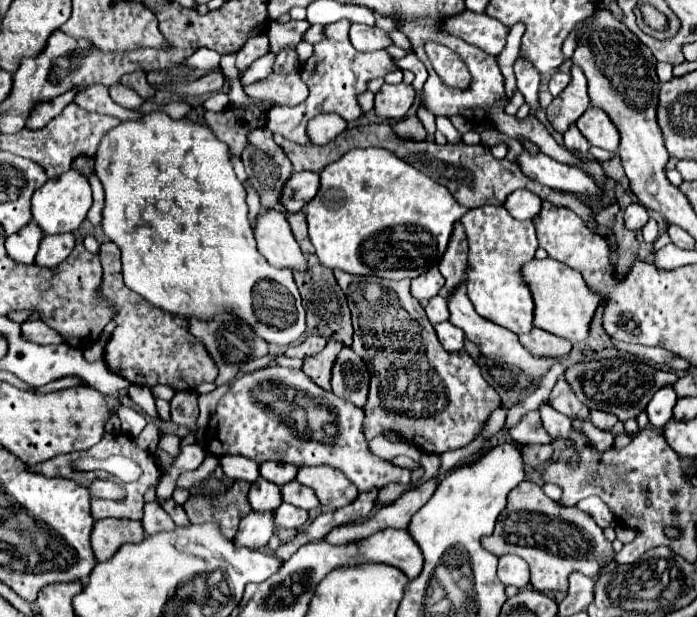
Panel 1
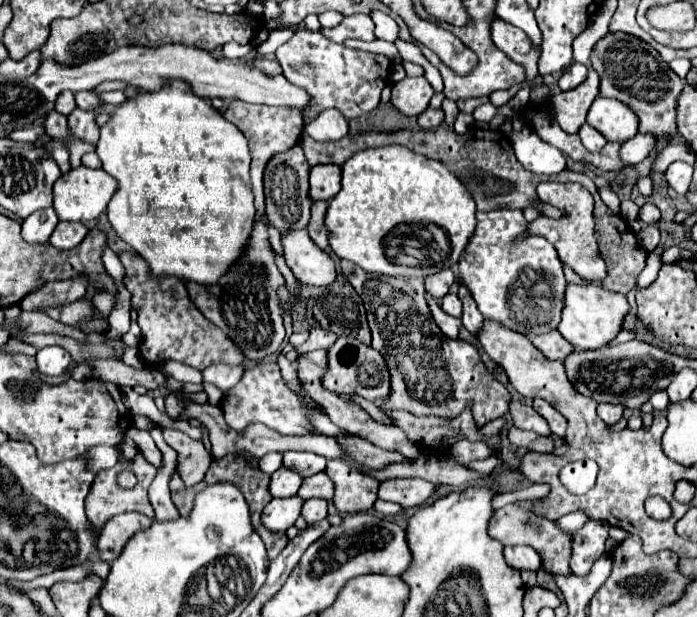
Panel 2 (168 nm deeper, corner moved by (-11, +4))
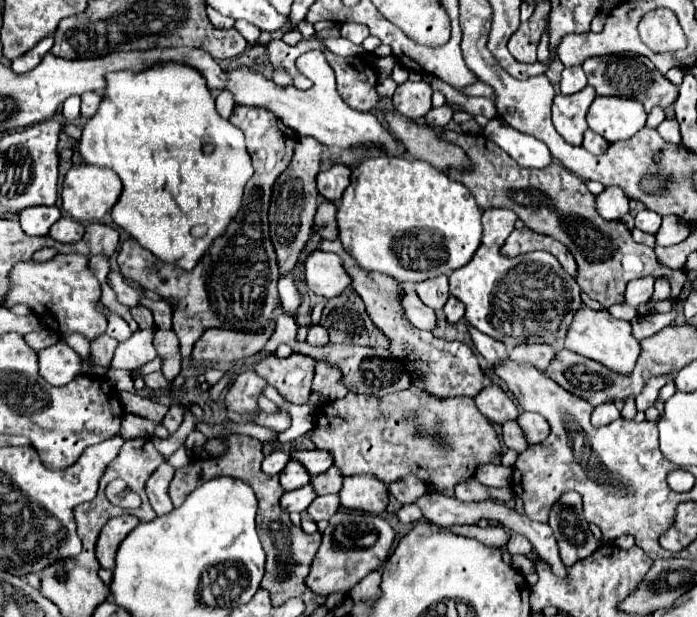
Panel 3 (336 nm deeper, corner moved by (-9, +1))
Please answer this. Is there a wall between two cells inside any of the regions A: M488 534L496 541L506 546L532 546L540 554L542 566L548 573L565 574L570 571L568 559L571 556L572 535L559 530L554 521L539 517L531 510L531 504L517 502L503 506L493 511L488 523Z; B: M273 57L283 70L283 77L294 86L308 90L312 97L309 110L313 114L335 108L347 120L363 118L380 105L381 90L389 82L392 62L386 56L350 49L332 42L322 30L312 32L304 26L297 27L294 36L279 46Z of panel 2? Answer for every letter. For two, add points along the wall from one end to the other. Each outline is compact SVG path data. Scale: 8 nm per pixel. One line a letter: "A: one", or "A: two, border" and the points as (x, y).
A: one
B: one

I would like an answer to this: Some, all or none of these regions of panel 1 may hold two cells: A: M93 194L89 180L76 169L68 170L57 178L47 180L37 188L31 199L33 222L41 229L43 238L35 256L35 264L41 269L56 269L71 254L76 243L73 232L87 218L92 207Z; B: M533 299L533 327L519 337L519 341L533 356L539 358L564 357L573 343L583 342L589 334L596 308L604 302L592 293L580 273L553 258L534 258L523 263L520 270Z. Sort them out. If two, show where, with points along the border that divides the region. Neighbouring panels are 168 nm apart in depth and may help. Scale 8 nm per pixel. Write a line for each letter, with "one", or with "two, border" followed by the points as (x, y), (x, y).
A: two, border (72, 233), (57, 234), (43, 235)
B: two, border (533, 325), (565, 337), (572, 343)

